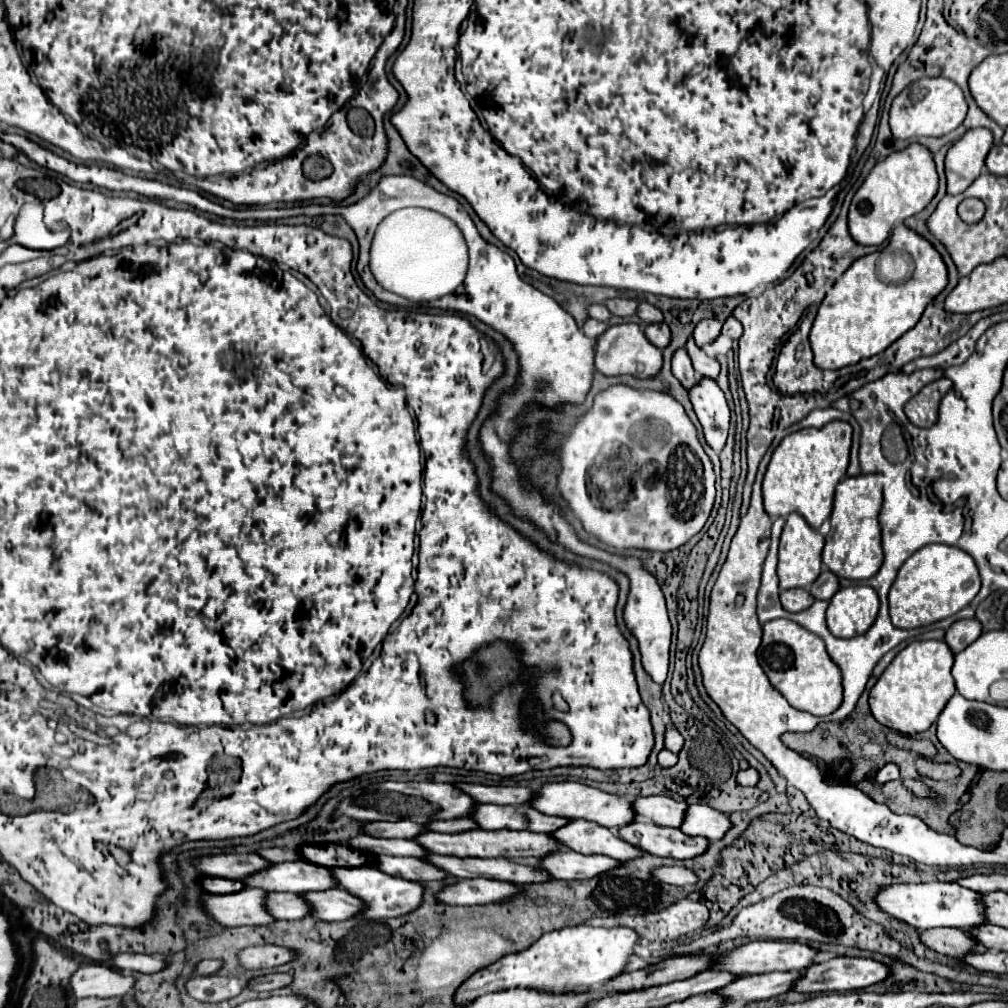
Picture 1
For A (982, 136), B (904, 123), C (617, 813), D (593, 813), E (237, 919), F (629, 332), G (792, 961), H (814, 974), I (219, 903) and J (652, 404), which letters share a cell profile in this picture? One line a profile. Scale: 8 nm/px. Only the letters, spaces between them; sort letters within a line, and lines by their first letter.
A
B
C D
E I
F
G
H
J

